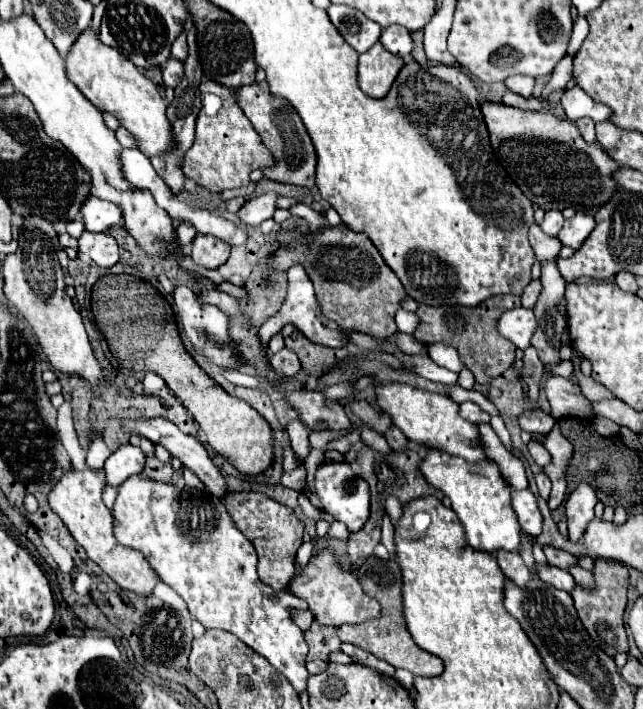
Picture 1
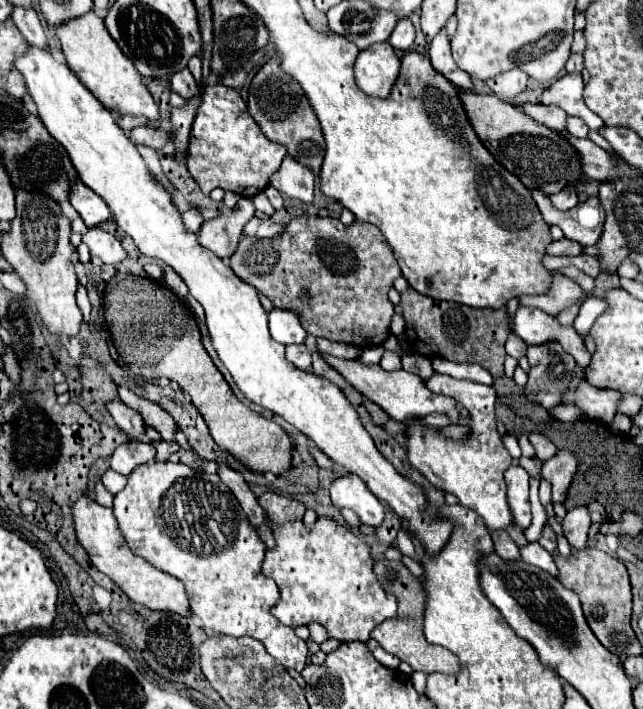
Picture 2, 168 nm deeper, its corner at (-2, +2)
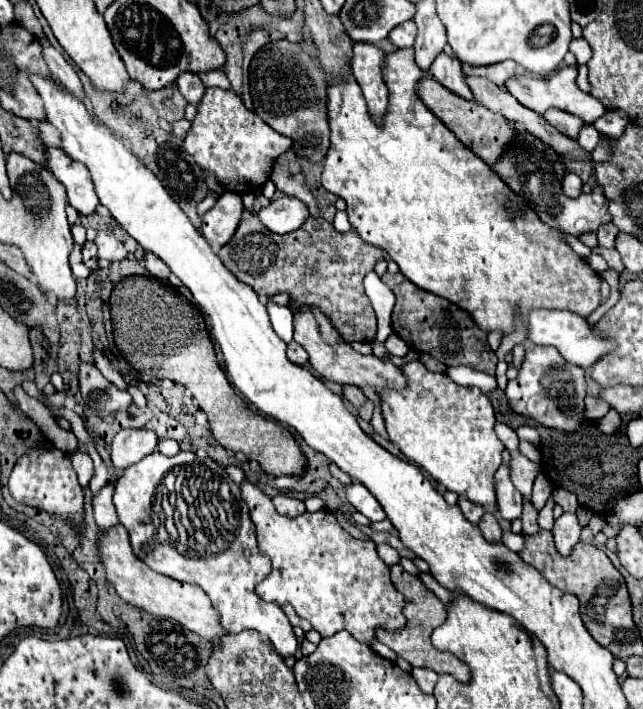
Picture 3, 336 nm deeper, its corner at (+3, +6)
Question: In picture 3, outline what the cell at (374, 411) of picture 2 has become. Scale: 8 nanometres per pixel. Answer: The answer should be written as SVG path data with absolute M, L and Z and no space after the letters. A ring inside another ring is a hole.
M344 386L344 396L356 406L356 408L362 408L364 404L366 404L366 396L364 396L364 392L360 390L360 388L356 388L356 386Z

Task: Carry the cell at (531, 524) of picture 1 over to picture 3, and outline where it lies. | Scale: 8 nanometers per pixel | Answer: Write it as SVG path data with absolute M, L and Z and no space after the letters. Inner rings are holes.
M502 464L496 472L496 498L498 498L498 510L502 518L516 520L522 514L522 494L516 490L516 486L510 480L510 466Z

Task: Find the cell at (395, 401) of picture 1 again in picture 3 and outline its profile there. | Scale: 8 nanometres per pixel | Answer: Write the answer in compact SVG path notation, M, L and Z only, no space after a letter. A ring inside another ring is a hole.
M304 308L298 314L294 312L294 340L308 350L312 368L322 374L326 380L332 380L340 386L358 386L358 388L372 388L372 390L402 390L406 386L406 378L398 366L392 362L382 362L376 356L362 356L350 348L350 344L342 342L338 332L332 328L330 320L314 308Z

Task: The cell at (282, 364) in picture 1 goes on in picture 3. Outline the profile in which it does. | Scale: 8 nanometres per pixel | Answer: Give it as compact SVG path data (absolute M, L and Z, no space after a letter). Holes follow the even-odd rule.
M298 342L288 344L288 358L290 358L290 362L294 362L298 366L308 366L308 354Z

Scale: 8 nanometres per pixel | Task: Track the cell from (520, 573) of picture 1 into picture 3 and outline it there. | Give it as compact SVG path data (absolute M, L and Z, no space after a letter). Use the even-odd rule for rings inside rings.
M486 512L486 514L482 516L478 528L482 530L482 534L484 534L484 538L486 538L488 542L502 542L502 528L500 528L500 524L496 522L496 518L494 518L492 514Z

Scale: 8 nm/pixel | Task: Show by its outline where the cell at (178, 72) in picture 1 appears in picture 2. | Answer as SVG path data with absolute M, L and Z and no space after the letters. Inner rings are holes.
M187 68L171 76L171 88L173 88L173 92L177 92L185 100L199 96L199 86Z

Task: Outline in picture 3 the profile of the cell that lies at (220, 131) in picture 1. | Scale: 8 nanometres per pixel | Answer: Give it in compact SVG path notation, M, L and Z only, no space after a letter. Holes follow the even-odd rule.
M206 88L196 108L198 114L184 138L184 150L198 162L202 172L212 174L224 190L236 194L258 192L270 178L276 158L290 150L292 140L274 132L258 114L248 110L232 90Z

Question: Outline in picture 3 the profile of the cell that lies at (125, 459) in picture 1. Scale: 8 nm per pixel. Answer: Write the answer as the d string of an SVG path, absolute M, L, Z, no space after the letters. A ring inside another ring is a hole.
M144 428L122 430L114 436L110 444L110 456L114 466L124 470L136 464L138 460L142 460L144 456L148 456L150 452L154 452L156 444L158 444L158 438L150 430L144 430Z

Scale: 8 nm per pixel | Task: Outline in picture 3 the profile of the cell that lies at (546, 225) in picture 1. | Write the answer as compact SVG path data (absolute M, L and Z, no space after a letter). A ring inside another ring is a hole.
M566 172L564 178L562 178L562 192L564 192L566 196L570 196L570 198L580 196L580 192L582 192L582 180L580 180L576 174Z

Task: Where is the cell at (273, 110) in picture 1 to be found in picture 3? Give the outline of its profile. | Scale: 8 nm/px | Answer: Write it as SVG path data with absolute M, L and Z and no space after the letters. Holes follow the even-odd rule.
M288 40L270 42L264 46L250 62L250 74L258 74L256 78L250 76L250 94L254 102L254 112L262 116L262 120L274 128L278 134L288 136L292 144L292 152L298 158L306 158L308 162L320 162L326 156L326 150L330 146L330 128L328 128L328 116L326 116L326 80L320 70L320 66L306 56L298 44L292 44Z

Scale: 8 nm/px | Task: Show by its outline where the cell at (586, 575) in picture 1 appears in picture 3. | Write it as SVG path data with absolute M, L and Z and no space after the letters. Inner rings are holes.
M552 498L546 502L546 506L540 510L540 516L538 516L538 524L542 530L552 530L552 524L554 524L554 518L552 518L552 508L554 508L554 502Z

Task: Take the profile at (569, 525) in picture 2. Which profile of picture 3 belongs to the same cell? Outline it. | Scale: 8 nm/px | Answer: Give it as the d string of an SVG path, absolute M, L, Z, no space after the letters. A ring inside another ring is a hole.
M564 512L556 522L554 522L554 528L552 528L552 534L554 534L554 540L556 540L556 548L562 556L568 556L574 548L574 544L578 544L580 540L580 522L578 522L578 516L572 514L572 512Z

